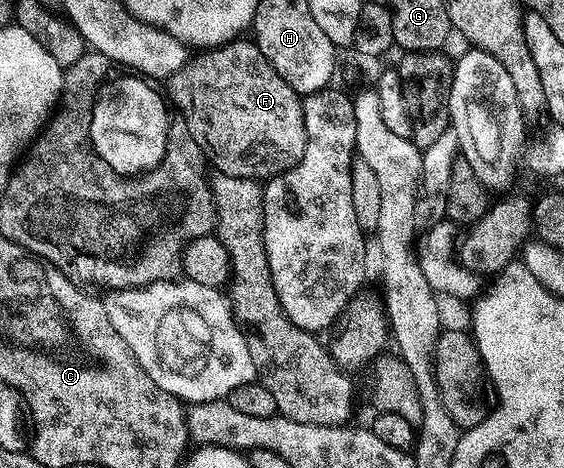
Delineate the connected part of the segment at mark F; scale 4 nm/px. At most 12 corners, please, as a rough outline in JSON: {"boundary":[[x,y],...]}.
{"boundary":[[256,42],[202,50],[168,102],[220,174],[303,157],[302,96]]}

